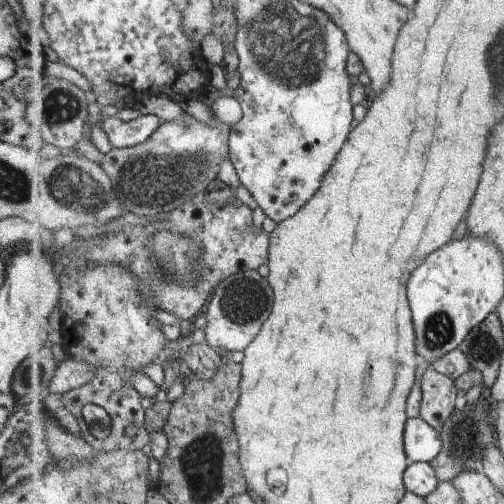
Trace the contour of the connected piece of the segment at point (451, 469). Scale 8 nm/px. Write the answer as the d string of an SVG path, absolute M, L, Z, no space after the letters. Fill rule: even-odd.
M475 403L465 404L461 410L457 409L453 416L446 420L440 431L444 447L439 456L431 462L439 482L452 481L457 475L461 475L463 471L484 472L485 450L491 448L493 443L497 443L497 434L491 414L493 404L481 406L481 404Z

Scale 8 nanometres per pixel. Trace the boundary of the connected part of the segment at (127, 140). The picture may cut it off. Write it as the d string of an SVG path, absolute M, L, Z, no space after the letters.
M141 114L130 121L121 118L102 117L105 132L109 135L112 145L117 148L134 147L143 144L160 127L161 120L155 115Z

